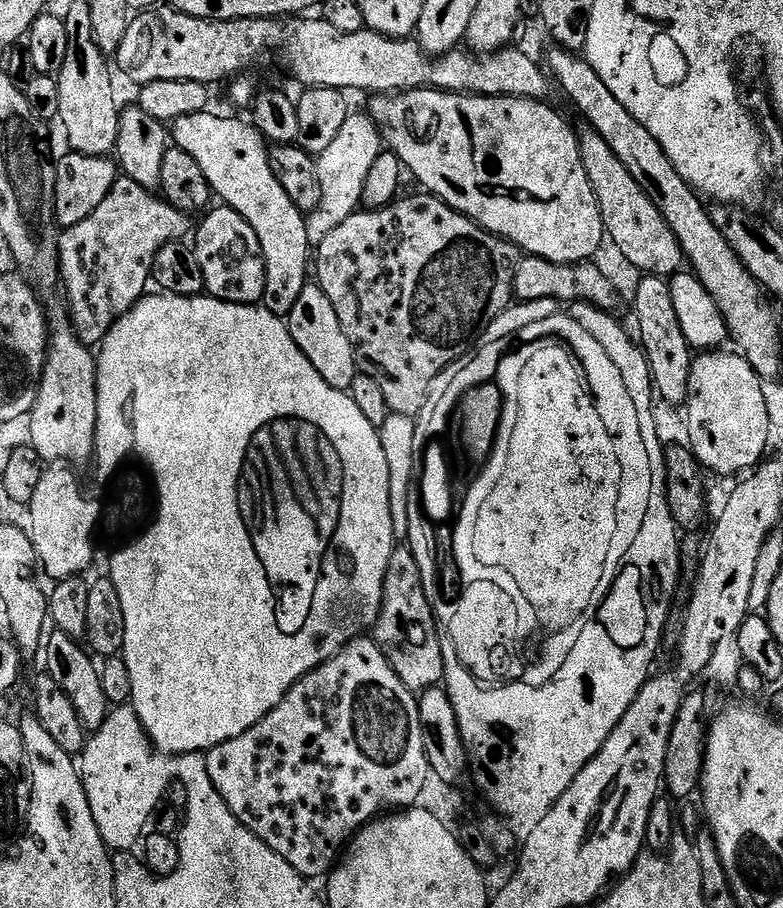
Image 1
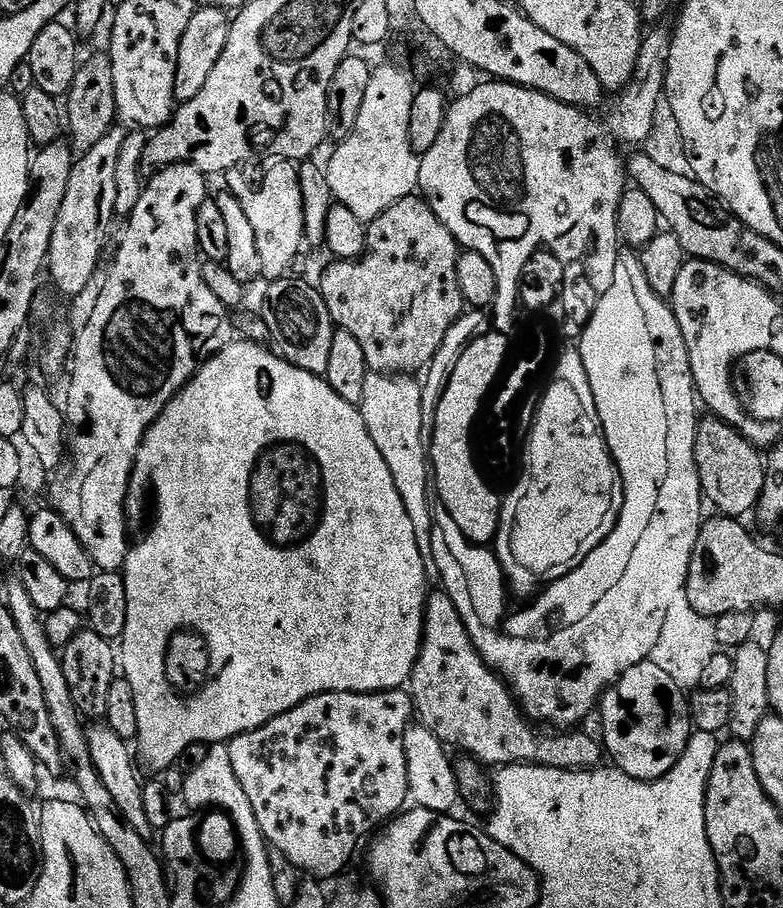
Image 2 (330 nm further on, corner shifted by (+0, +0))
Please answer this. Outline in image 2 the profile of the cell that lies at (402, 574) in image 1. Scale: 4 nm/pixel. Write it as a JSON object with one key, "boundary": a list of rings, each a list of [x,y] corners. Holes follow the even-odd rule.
{"boundary":[[[443,590],[429,591],[428,600],[424,603],[424,641],[418,654],[418,662],[412,671],[410,695],[415,715],[423,727],[431,730],[445,746],[461,748],[461,753],[484,766],[507,766],[523,762],[544,764],[547,768],[583,770],[597,767],[603,761],[600,759],[605,759],[606,756],[601,741],[580,732],[584,730],[552,731],[547,727],[537,726],[524,715],[504,677],[499,672],[493,672],[481,658],[480,651],[472,645],[467,626],[458,614],[458,606],[454,606],[452,599]]]}

